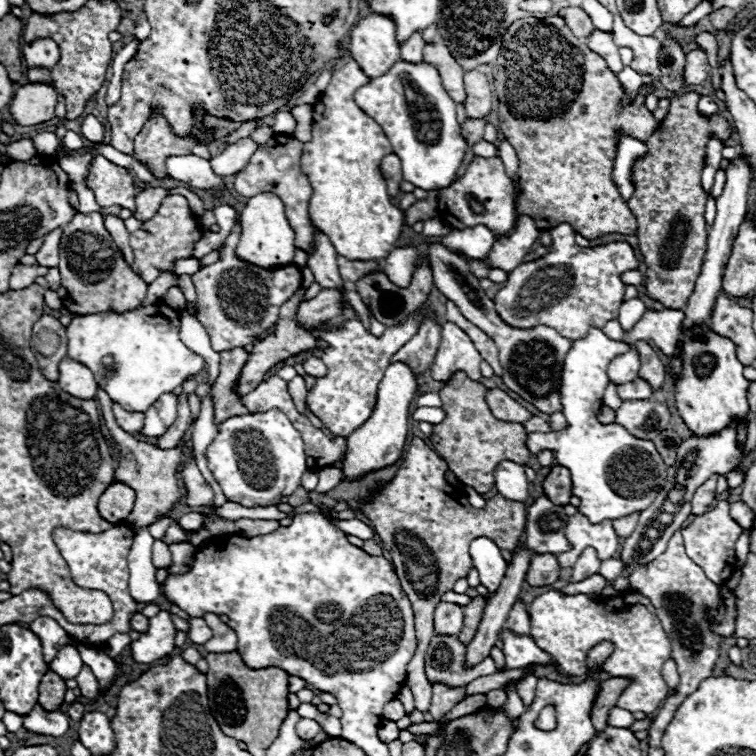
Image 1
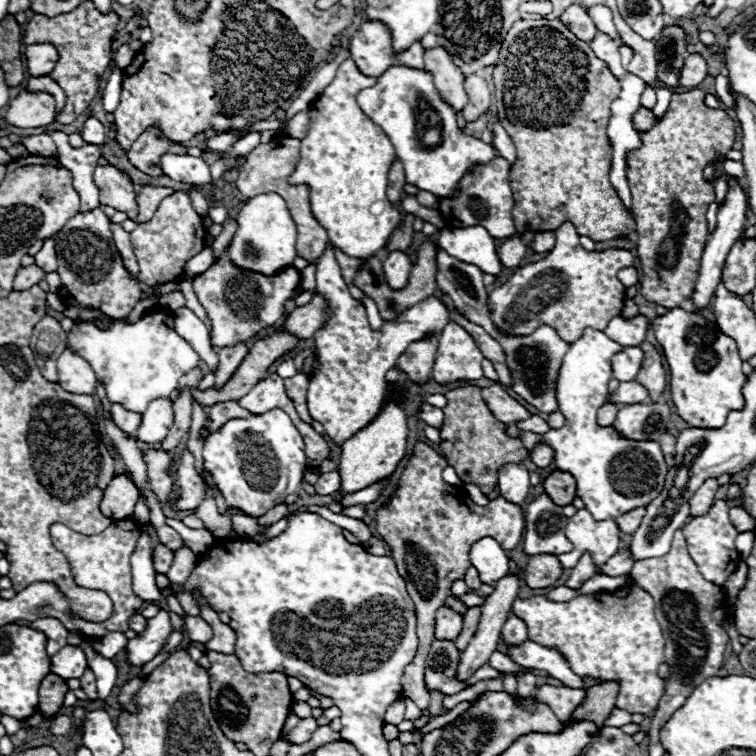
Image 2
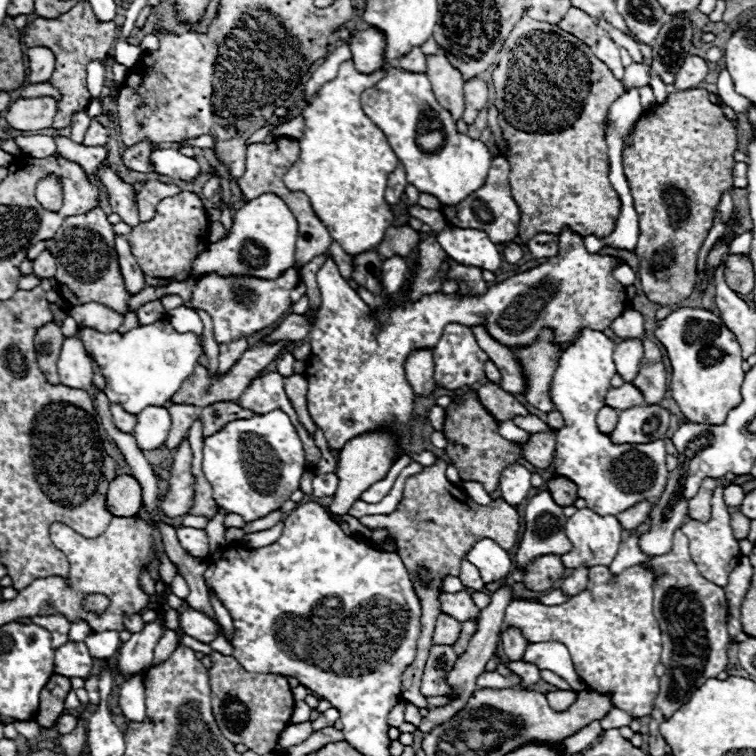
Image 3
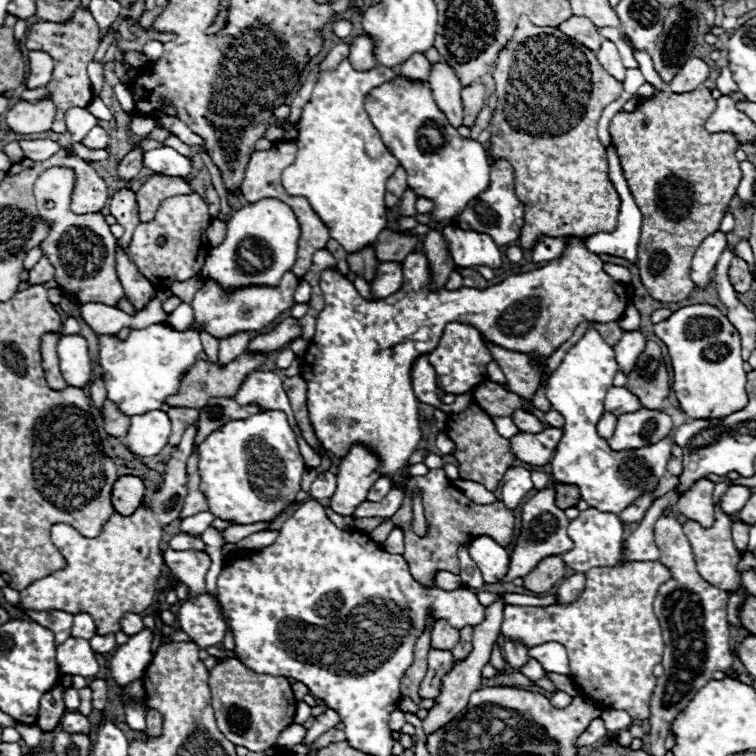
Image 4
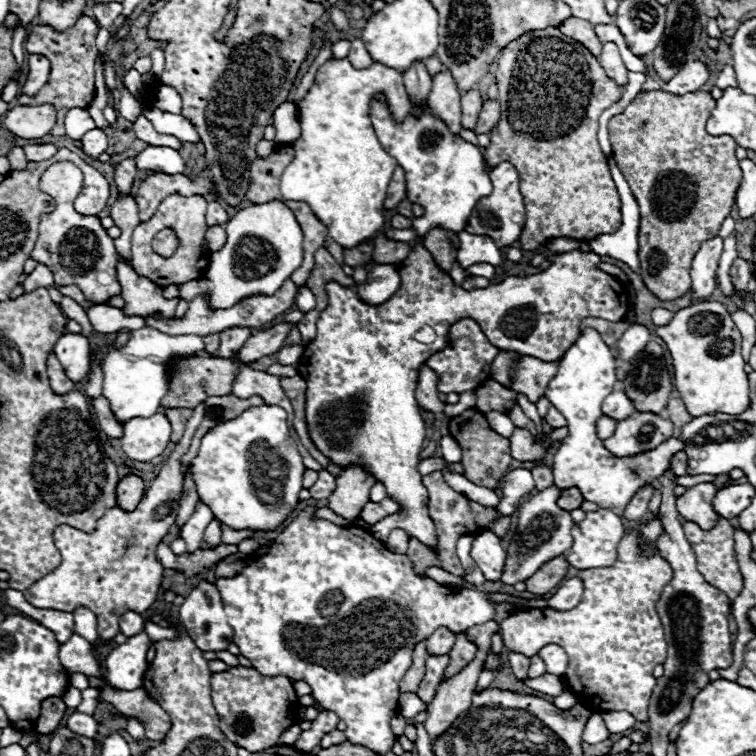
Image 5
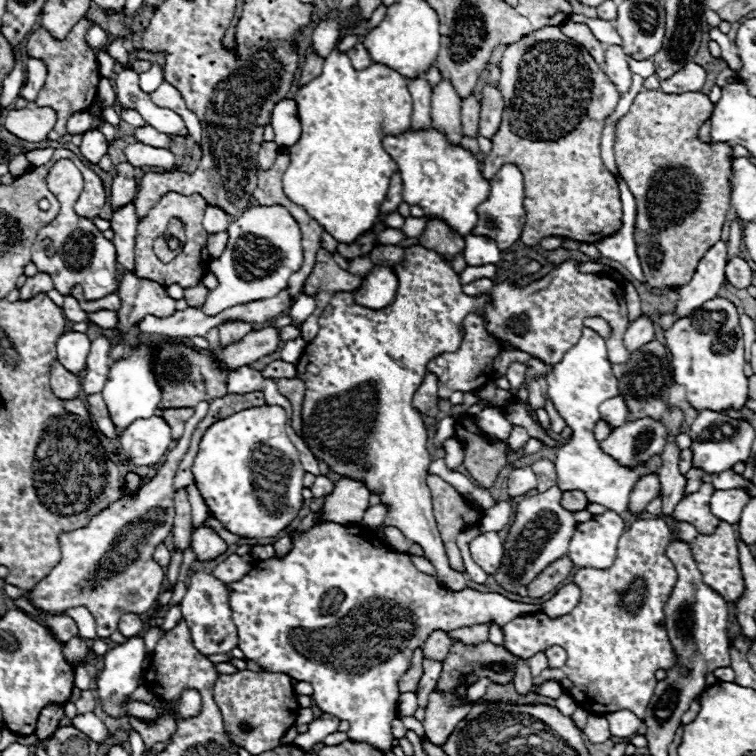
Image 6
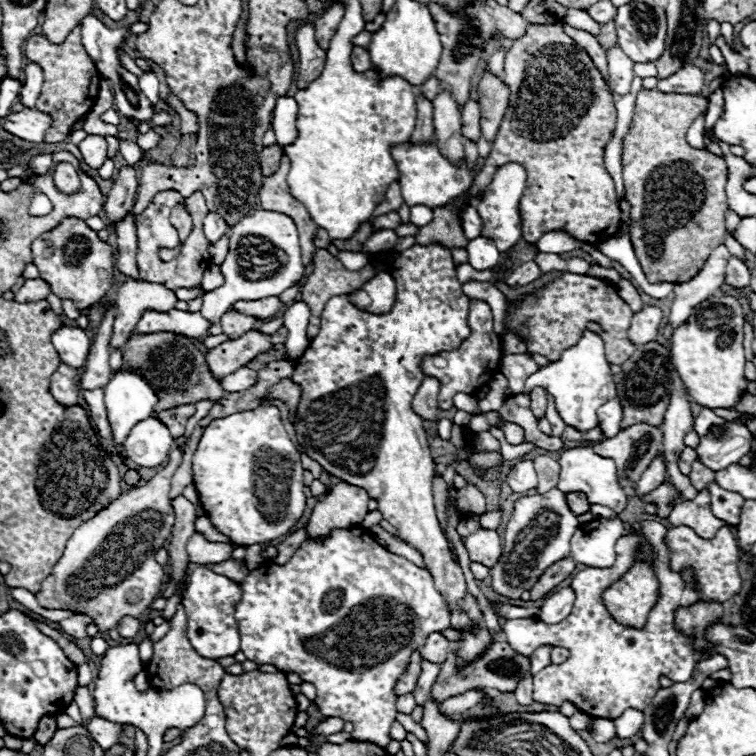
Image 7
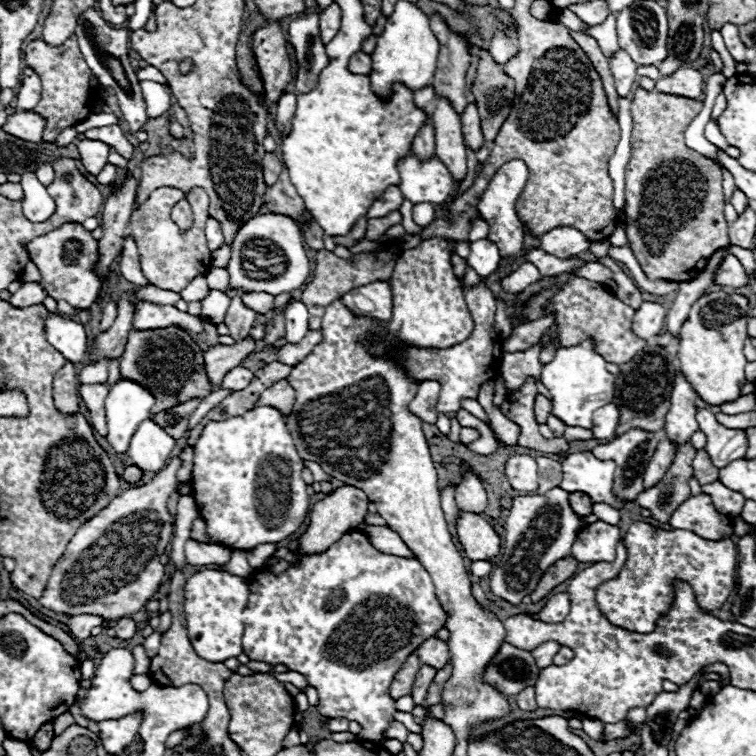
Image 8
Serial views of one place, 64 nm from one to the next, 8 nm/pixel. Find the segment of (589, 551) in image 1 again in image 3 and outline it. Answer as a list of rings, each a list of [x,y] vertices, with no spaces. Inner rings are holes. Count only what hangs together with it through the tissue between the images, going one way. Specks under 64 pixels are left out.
[[[576,568],[574,574],[562,582],[560,588],[568,598],[574,598],[578,592],[586,590],[586,582],[588,582],[588,568]]]

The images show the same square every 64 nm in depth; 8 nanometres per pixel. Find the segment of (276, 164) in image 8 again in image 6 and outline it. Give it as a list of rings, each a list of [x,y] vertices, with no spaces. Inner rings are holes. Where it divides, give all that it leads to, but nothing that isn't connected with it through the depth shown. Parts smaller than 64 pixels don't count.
[[[264,142],[258,152],[258,166],[262,170],[270,170],[278,154],[280,154],[280,146],[276,142]]]

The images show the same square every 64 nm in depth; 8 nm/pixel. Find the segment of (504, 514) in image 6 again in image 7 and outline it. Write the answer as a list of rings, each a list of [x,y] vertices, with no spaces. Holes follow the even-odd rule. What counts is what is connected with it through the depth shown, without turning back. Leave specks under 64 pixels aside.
[[[498,510],[498,512],[486,512],[486,514],[482,514],[480,516],[480,524],[482,524],[482,528],[498,528],[500,526],[500,520],[502,520],[502,512]]]

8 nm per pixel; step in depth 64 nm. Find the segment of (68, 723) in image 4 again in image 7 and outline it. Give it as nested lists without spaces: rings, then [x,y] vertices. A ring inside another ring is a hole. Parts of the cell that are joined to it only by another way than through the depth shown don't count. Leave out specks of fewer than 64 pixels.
[[[92,718],[92,722],[86,728],[104,750],[110,750],[112,746],[116,746],[120,742],[120,734],[124,732],[124,724],[116,724],[102,718]]]

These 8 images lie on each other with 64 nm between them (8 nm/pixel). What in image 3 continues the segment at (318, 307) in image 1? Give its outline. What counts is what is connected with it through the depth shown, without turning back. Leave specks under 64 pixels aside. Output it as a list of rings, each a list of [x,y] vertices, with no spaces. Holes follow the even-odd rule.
[[[288,314],[282,324],[264,340],[260,342],[278,342],[278,340],[290,340],[290,342],[298,342],[298,340],[306,340],[310,336],[312,324],[308,324],[306,314],[298,316],[298,314]]]

